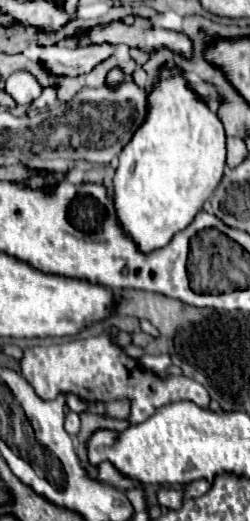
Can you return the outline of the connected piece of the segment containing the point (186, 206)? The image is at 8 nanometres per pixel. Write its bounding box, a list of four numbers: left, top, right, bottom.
[114,66,226,252]

